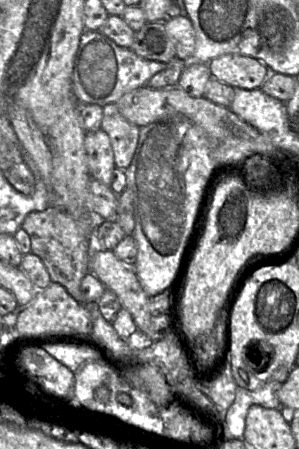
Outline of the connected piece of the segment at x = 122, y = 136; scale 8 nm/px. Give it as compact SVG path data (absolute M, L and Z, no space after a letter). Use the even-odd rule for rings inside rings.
M109 104L103 107L101 129L109 136L115 166L126 170L136 150L140 128L126 120L116 104Z

